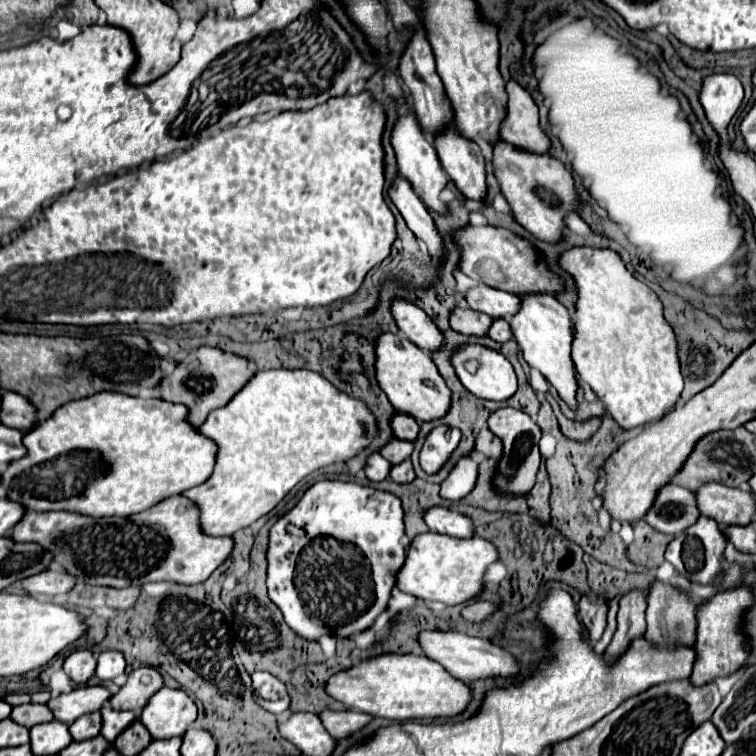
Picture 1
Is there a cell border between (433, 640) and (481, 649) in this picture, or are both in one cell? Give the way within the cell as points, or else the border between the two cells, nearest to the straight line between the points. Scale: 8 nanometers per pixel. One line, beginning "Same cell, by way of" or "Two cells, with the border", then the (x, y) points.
Same cell, by way of (480, 646)

